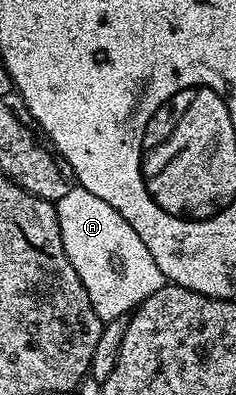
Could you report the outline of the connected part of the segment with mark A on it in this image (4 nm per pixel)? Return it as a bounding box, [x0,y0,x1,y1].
[55,186,165,322]

